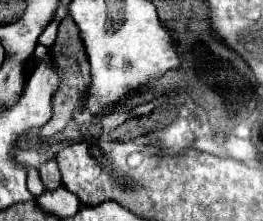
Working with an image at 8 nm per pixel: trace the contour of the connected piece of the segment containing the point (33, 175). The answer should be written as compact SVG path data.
M29 166L29 176L27 176L27 188L35 198L39 198L45 192L45 186L43 186L43 182L39 178L39 172L35 168L31 168L31 166Z

